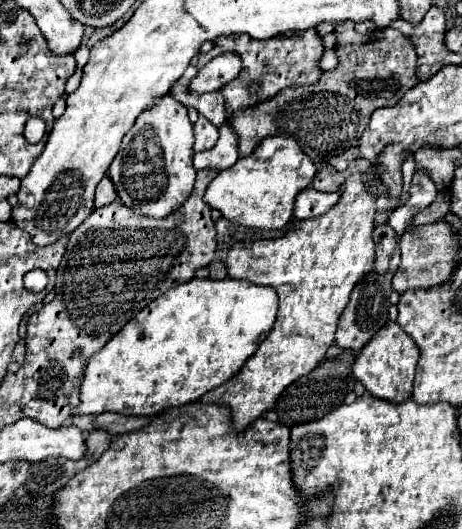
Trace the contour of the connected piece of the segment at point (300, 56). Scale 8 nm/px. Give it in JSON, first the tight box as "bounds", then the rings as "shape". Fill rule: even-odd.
{"bounds":[198,29,324,113],"shape":[[[306,29],[306,33],[290,33],[288,41],[258,41],[246,35],[238,35],[238,37],[216,37],[214,39],[214,49],[206,55],[200,55],[198,61],[198,69],[202,69],[208,61],[212,61],[216,55],[230,51],[240,55],[242,59],[242,71],[238,75],[238,79],[226,83],[222,87],[224,93],[224,107],[226,113],[236,113],[236,109],[248,109],[250,105],[268,101],[270,97],[274,97],[278,91],[286,89],[286,87],[298,87],[298,85],[316,85],[318,77],[322,77],[322,69],[320,69],[320,57],[324,53],[324,43],[322,37],[318,35],[316,29]],[[252,83],[258,83],[262,89],[258,93],[250,93],[248,87]]]}

